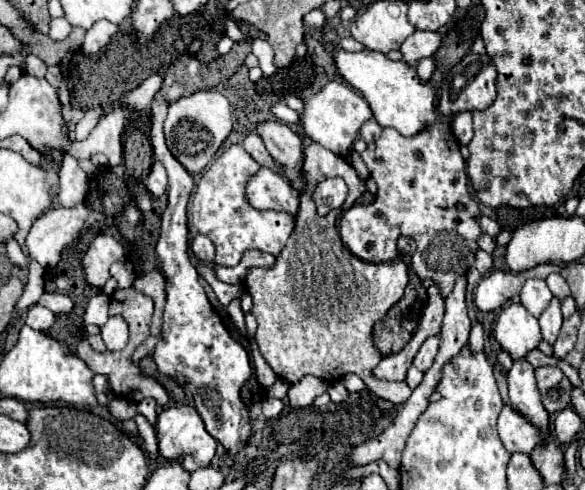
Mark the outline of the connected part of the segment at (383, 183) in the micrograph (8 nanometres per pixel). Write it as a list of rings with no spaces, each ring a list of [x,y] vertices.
[[[440,123],[440,127],[428,127],[428,131],[420,131],[420,135],[414,135],[412,139],[400,135],[396,129],[384,129],[380,139],[376,139],[376,147],[372,151],[366,149],[364,153],[360,153],[360,157],[364,159],[372,179],[378,185],[376,201],[372,205],[354,205],[342,215],[338,223],[342,243],[364,261],[386,263],[400,257],[400,249],[396,243],[400,237],[412,239],[414,251],[408,255],[408,267],[420,279],[434,281],[438,285],[442,299],[446,299],[452,293],[458,277],[466,275],[468,269],[474,265],[478,237],[482,235],[478,221],[482,215],[480,205],[472,199],[468,191],[466,163],[460,155],[452,129]]]

